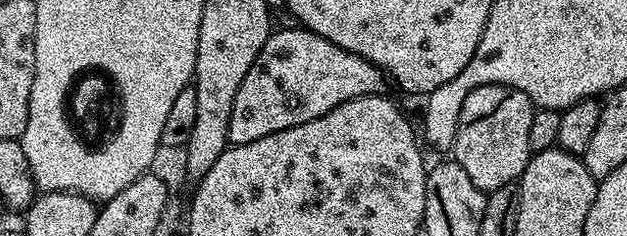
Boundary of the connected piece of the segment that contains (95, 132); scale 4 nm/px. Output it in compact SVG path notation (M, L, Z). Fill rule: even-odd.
M81 66L81 70L73 70L73 78L65 82L65 94L61 94L61 118L65 118L65 130L73 134L73 142L84 144L88 154L113 150L113 142L125 130L125 90L121 90L117 74L109 66Z

